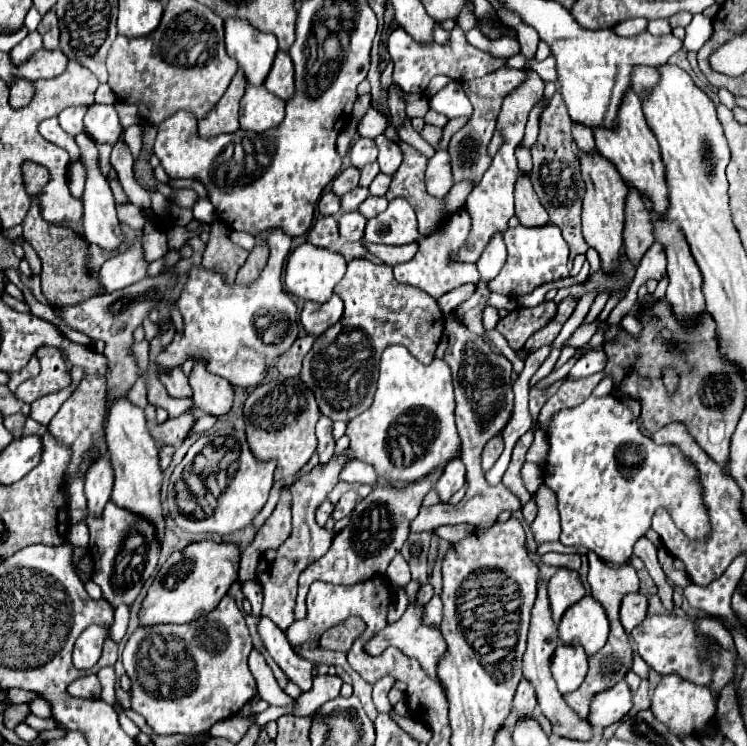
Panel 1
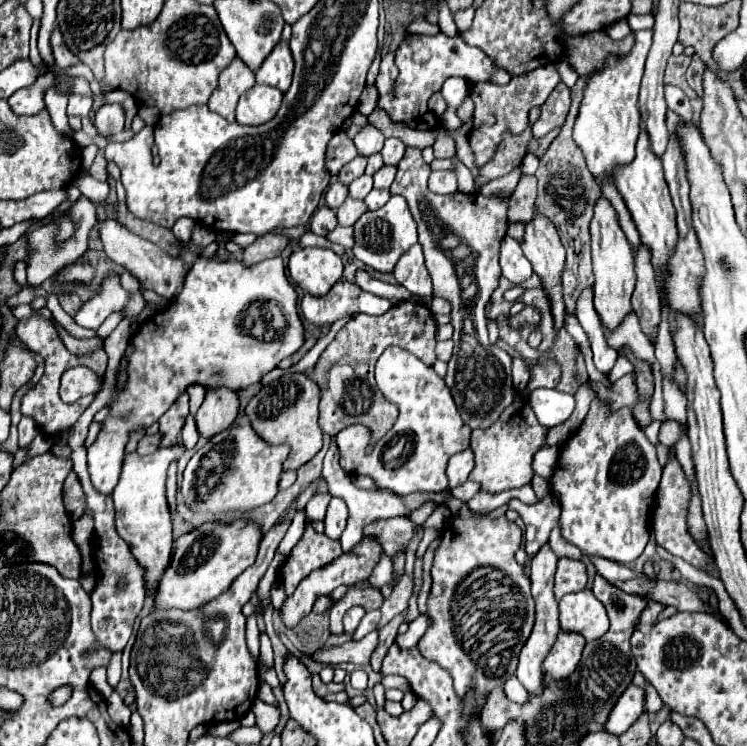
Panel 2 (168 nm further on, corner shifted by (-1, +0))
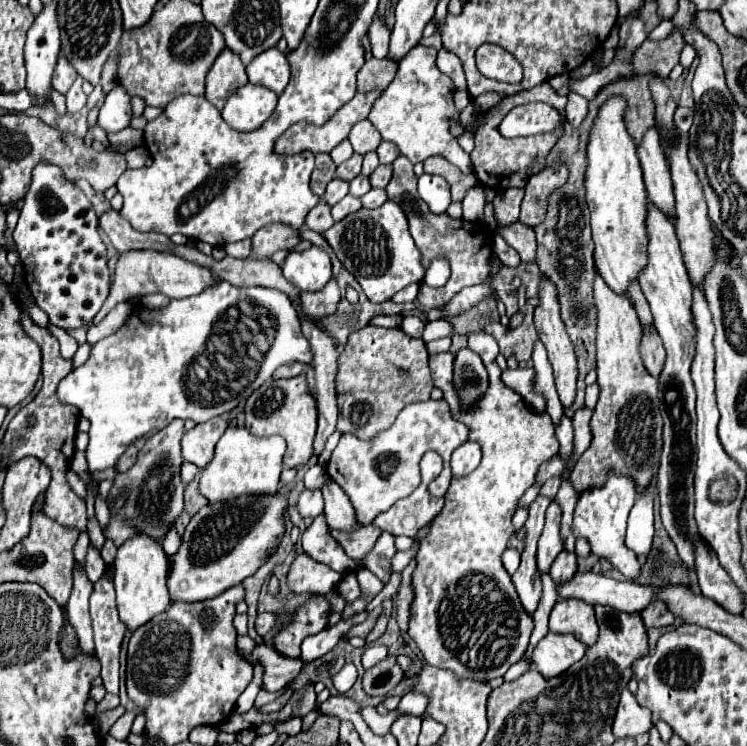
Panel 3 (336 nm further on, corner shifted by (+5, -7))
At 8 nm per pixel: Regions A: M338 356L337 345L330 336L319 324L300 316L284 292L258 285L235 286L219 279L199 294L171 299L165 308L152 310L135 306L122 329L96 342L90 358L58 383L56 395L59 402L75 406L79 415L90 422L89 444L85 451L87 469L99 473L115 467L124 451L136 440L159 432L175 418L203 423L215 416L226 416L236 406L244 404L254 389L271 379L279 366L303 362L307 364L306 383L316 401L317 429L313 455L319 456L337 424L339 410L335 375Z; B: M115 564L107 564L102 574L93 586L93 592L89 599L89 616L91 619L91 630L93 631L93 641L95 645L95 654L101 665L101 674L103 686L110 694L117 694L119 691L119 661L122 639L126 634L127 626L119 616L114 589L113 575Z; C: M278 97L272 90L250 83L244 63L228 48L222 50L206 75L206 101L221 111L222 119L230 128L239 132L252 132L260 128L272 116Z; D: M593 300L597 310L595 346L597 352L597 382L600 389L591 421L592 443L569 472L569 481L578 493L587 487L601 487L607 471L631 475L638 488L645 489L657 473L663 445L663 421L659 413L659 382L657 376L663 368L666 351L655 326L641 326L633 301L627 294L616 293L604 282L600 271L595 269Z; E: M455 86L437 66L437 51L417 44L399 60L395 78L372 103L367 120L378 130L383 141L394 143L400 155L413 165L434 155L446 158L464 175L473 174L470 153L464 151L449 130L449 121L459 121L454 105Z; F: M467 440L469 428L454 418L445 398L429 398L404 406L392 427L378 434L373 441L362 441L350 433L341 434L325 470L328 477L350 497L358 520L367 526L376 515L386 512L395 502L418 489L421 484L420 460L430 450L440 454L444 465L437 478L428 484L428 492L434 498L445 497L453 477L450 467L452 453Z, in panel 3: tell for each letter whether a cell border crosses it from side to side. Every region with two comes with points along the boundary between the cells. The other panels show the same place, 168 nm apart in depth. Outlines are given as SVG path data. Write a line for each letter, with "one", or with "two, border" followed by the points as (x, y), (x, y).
A: two, border (301, 316), (300, 328), (308, 342), (310, 351), (310, 359), (307, 364)
B: one
C: two, border (248, 83), (239, 87), (225, 101), (221, 110)
D: two, border (641, 326), (638, 353), (645, 369), (656, 377)
E: one
F: one

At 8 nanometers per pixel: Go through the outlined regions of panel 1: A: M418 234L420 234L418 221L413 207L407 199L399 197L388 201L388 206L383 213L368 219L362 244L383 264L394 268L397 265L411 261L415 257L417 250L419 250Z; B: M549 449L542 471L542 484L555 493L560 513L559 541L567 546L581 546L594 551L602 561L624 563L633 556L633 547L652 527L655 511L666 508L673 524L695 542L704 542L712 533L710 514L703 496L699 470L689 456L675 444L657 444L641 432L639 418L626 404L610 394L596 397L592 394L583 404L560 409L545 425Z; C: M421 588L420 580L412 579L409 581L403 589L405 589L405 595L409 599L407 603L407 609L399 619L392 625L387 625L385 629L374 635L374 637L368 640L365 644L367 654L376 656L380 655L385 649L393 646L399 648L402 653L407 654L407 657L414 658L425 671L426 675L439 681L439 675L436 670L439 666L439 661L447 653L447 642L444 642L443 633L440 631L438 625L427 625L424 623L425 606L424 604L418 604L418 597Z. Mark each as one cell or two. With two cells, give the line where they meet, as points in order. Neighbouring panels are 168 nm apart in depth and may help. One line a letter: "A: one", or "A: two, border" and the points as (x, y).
A: two, border (364, 237), (368, 241), (385, 244), (417, 242)
B: one
C: one

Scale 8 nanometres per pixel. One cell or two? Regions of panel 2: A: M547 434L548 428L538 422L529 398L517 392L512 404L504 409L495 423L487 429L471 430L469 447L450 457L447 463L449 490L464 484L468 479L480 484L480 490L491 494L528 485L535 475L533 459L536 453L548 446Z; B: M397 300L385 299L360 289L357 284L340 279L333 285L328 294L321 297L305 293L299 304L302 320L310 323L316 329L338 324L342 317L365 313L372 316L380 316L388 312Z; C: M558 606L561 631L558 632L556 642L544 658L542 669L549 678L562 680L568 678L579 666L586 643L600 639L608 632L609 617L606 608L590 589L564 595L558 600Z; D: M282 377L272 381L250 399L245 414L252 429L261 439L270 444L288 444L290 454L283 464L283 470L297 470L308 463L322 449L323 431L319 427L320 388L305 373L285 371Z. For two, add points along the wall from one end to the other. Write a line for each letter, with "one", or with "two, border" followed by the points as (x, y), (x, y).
A: two, border (469, 446), (474, 454), (474, 465), (468, 474), (469, 478)
B: one
C: two, border (561, 630), (578, 632), (587, 641)
D: one

